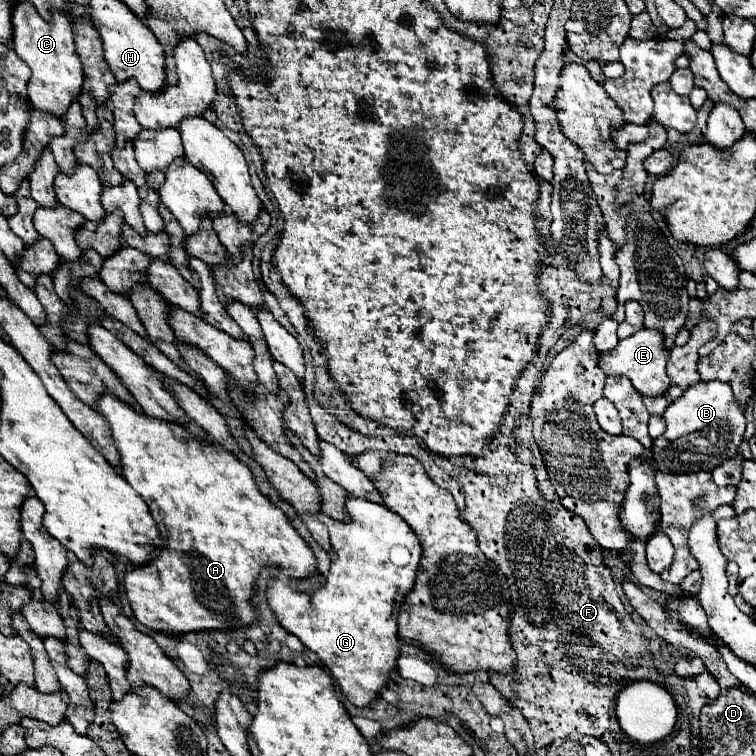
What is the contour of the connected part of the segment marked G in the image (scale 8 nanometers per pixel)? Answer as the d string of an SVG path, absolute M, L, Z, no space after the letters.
M348 498L346 510L352 516L350 524L328 518L326 514L318 514L318 520L324 522L330 530L332 544L332 566L328 580L314 594L298 594L286 588L278 580L270 580L268 588L268 604L276 614L278 622L294 634L308 650L318 654L318 658L326 664L332 678L338 682L342 694L358 708L370 708L374 700L380 696L380 690L390 682L392 672L398 668L396 660L400 658L400 640L394 602L404 600L416 580L418 562L422 556L420 538L412 532L412 528L392 510L382 504L374 504L362 498Z

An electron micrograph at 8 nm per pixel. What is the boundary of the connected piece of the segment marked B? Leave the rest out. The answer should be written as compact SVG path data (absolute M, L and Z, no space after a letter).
M698 382L684 390L684 394L674 400L666 412L666 432L654 440L652 454L654 466L660 472L712 472L724 460L734 458L742 436L746 418L742 408L738 408L732 388L726 382Z

